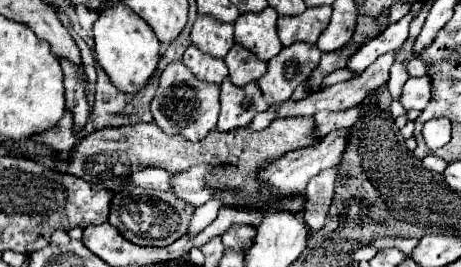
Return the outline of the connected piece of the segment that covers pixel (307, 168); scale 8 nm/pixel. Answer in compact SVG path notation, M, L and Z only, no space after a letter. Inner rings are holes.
M338 129L338 131L332 131L332 133L324 135L324 137L320 137L320 141L312 143L310 147L302 147L298 151L286 153L282 159L272 163L268 169L260 171L260 183L264 187L268 187L268 189L274 189L274 201L278 201L280 197L290 197L294 193L304 193L308 181L314 175L318 175L324 169L336 167L340 163L340 157L342 157L344 147L346 147L346 137L348 137L348 131ZM276 189L280 189L280 193L276 193Z

